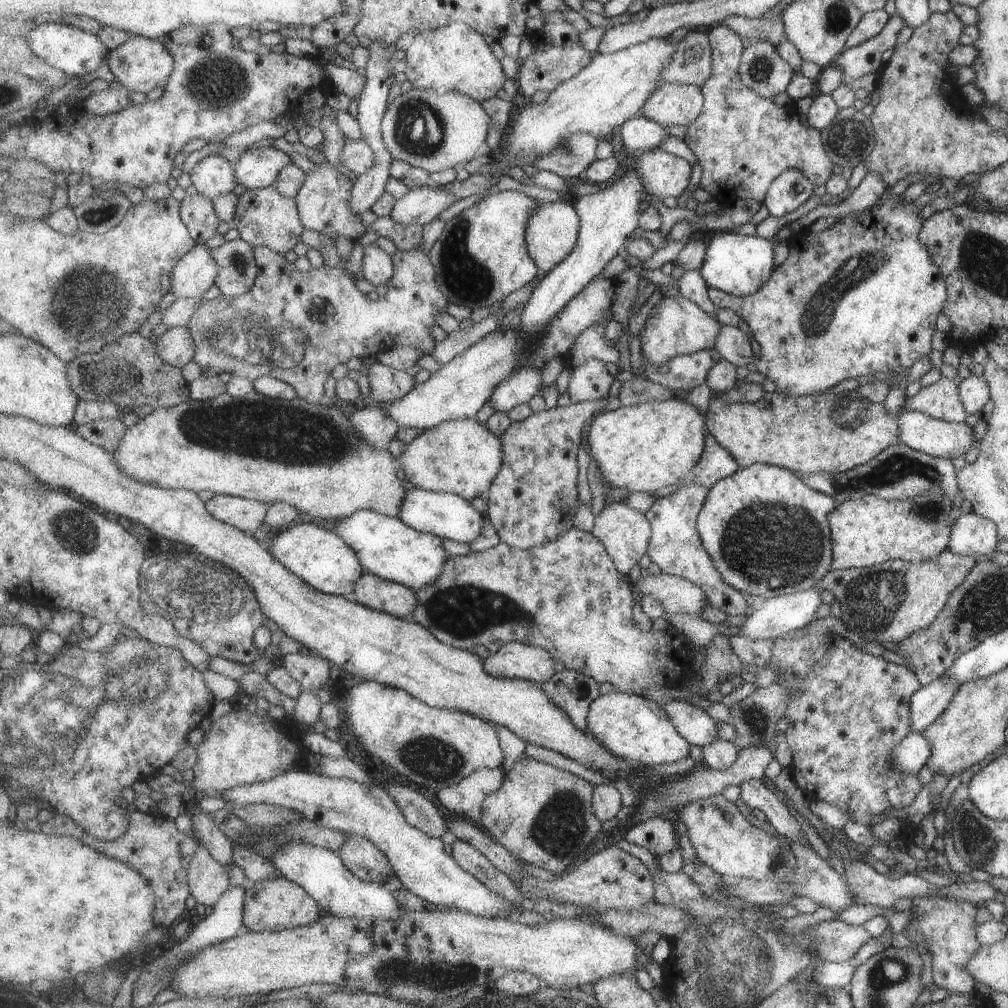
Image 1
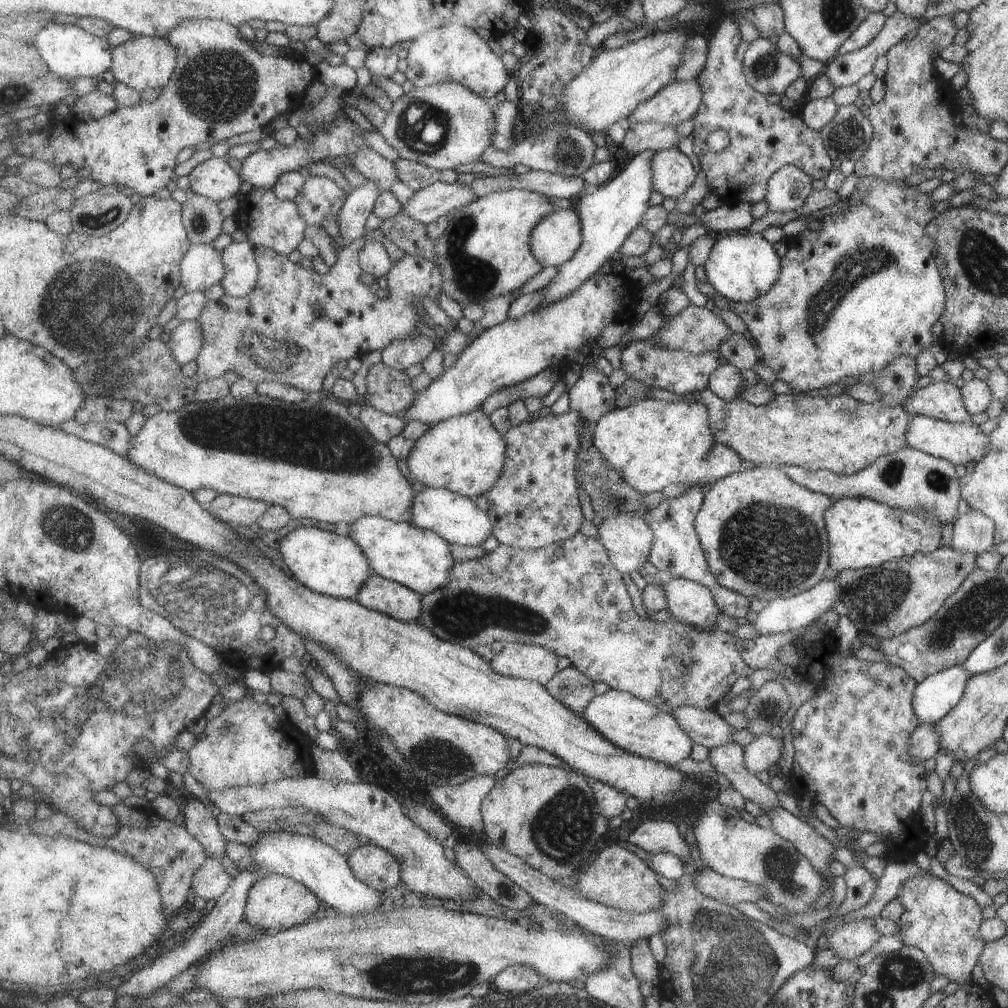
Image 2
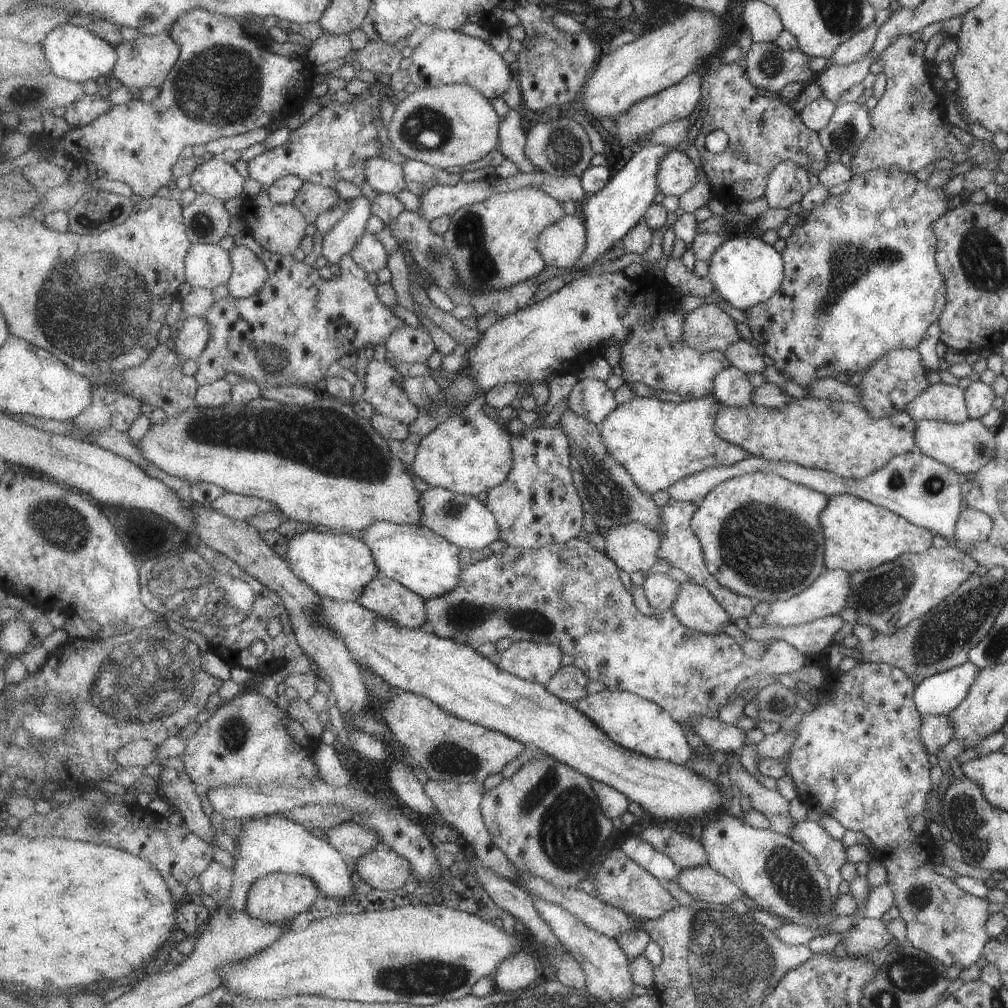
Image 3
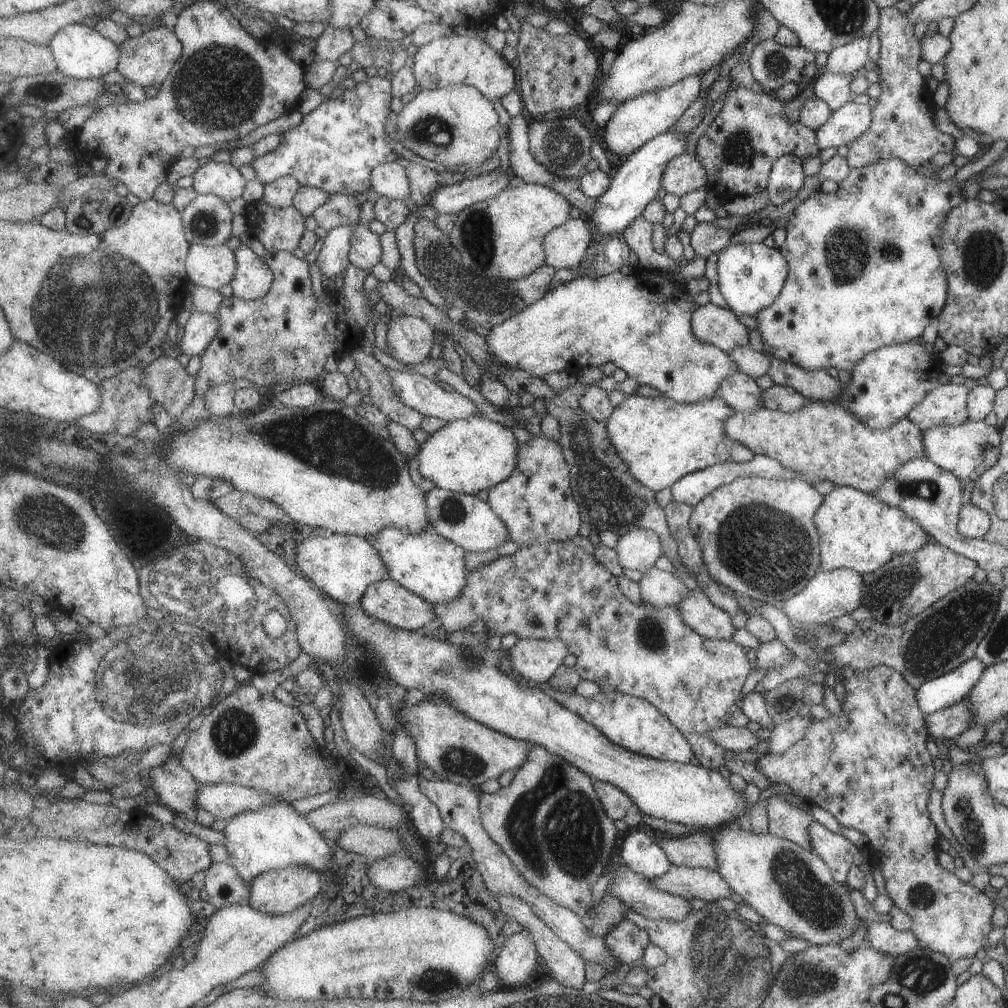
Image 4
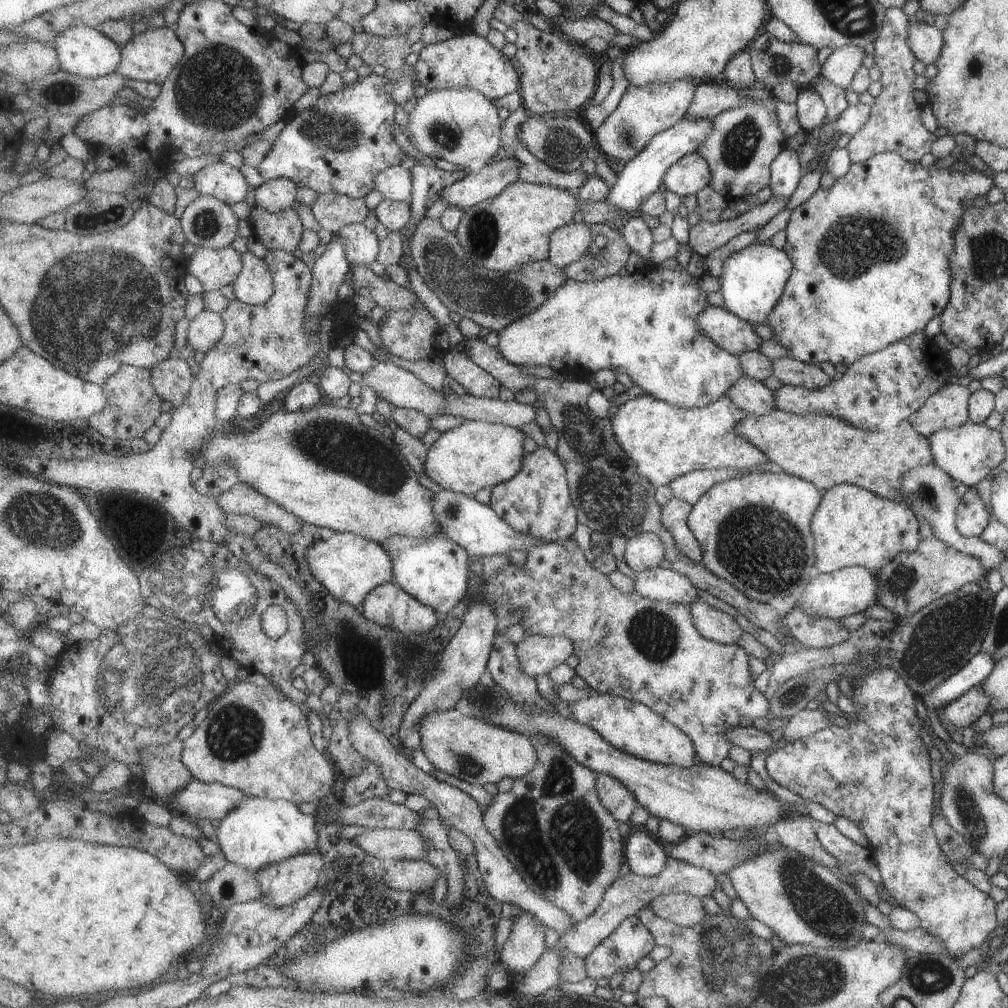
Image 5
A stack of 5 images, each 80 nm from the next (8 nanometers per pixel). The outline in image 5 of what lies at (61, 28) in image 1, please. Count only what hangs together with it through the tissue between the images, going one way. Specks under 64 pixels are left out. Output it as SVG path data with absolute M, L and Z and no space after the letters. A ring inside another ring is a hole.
M77 25L59 34L54 42L63 71L84 77L102 77L117 72L122 62L122 47L98 27Z

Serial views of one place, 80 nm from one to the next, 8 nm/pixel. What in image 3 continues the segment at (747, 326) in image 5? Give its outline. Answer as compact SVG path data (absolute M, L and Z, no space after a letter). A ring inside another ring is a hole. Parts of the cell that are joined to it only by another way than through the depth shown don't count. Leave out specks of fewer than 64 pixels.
M701 305L693 309L684 323L684 343L701 352L726 350L741 340L737 322L719 305Z

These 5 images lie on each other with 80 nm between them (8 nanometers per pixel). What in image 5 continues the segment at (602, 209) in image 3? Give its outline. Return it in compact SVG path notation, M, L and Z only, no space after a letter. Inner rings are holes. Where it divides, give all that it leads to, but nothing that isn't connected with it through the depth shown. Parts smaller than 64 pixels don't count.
M685 115L677 124L654 136L634 159L624 165L606 200L622 213L638 211L648 196L659 189L664 189L664 178L667 171L685 155L698 151L699 147L706 142L707 137L714 131L714 120Z

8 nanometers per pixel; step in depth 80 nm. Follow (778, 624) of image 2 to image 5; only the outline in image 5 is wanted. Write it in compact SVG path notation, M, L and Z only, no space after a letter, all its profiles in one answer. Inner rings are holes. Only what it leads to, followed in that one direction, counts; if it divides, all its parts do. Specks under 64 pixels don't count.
M862 566L843 567L830 573L815 575L797 596L795 605L799 605L806 613L842 619L844 616L861 613L867 606L875 604L879 588L875 572Z

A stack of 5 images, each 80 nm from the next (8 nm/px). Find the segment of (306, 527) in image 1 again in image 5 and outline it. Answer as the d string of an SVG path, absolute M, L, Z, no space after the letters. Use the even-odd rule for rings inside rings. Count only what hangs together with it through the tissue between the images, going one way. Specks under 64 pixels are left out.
M335 533L329 540L319 541L306 554L310 569L328 592L355 606L364 604L366 596L383 583L395 582L394 562L381 544L353 533Z

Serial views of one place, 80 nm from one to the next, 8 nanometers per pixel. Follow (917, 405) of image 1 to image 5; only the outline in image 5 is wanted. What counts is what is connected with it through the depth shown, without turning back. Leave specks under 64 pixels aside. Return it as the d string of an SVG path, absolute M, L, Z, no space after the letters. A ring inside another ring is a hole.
M945 384L934 392L907 420L924 437L940 429L965 425L969 390L961 385Z

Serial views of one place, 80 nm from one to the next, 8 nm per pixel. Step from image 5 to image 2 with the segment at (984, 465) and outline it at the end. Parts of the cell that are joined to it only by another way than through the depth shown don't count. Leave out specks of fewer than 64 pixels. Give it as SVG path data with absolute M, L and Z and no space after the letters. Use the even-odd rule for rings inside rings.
M913 415L907 423L906 441L909 447L930 454L938 459L948 460L953 466L977 462L987 454L990 437L981 432L974 423L954 423L923 415Z

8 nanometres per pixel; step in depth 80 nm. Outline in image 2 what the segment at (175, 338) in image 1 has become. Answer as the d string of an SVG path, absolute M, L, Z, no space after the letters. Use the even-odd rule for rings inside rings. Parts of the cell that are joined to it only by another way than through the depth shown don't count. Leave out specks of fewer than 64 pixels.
M198 320L181 322L171 334L167 344L181 364L197 360L205 346L206 336Z

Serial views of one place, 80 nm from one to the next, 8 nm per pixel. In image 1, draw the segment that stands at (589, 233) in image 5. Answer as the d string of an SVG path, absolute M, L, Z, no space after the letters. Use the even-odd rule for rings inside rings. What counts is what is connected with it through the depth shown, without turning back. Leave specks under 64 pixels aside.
M567 202L538 204L532 218L528 221L526 241L530 255L540 268L539 274L549 273L562 263L578 246L581 220L577 208Z

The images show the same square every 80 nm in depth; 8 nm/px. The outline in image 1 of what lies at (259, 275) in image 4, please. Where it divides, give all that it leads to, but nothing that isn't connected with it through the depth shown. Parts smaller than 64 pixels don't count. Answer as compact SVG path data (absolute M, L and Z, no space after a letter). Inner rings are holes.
M239 238L223 243L213 252L222 268L215 285L223 294L232 297L247 294L258 279L254 246Z

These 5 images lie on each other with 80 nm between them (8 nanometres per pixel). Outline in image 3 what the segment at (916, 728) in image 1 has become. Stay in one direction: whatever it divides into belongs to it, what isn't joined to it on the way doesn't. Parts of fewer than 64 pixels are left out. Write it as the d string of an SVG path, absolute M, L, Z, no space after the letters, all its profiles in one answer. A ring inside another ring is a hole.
M968 658L965 663L935 673L915 687L913 700L920 713L945 715L965 698L978 668Z

